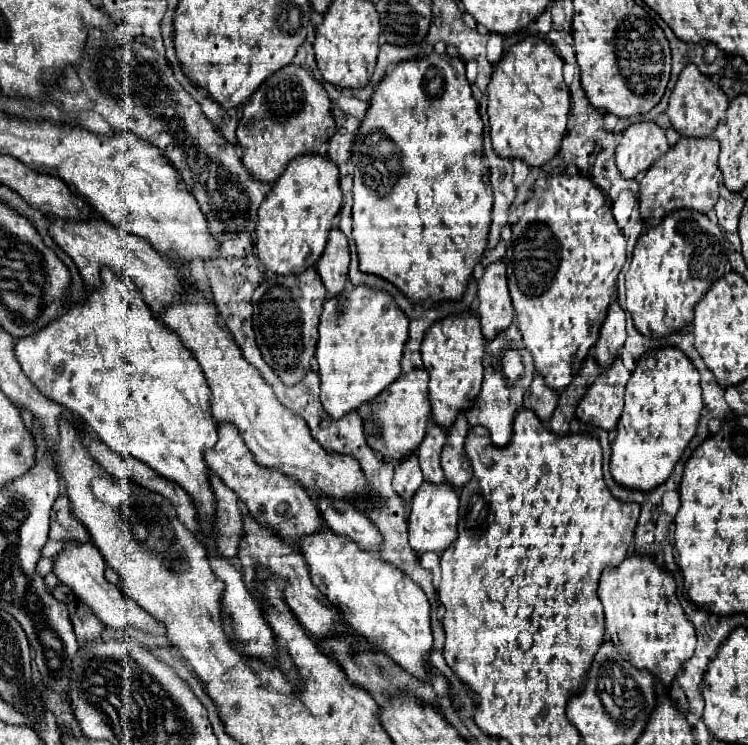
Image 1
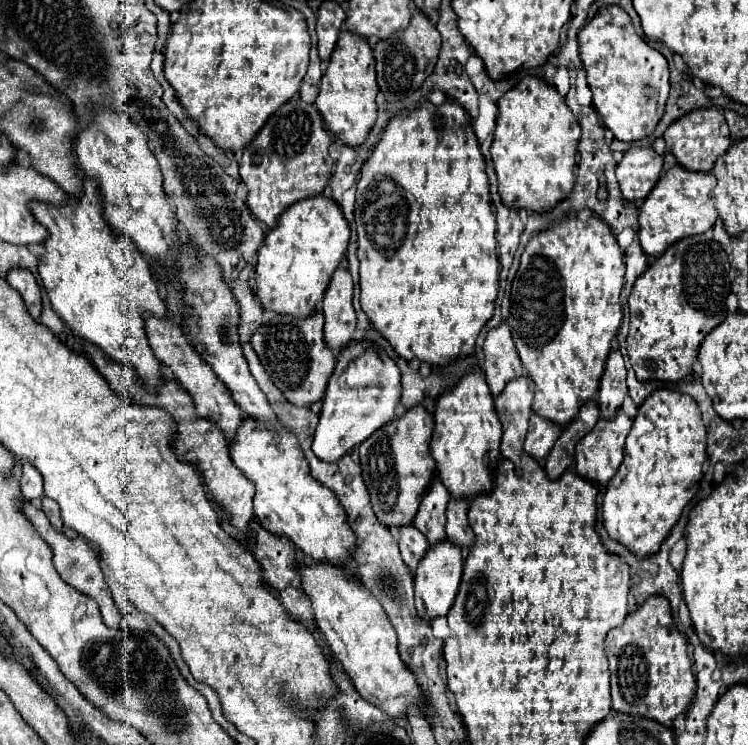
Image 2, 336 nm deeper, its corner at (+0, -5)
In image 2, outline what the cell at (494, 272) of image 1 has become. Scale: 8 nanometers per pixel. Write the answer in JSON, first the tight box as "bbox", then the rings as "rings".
{"bbox":[482,321,522,395],"rings":[[[506,321],[488,331],[488,337],[484,341],[482,369],[486,373],[486,383],[492,395],[498,395],[504,389],[506,381],[522,375],[522,363],[518,359]]]}

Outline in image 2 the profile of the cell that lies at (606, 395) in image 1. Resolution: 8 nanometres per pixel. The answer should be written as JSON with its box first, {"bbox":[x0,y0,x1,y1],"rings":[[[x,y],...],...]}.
{"bbox":[576,409,632,489],"rings":[[[618,409],[618,415],[614,415],[614,419],[600,419],[596,423],[596,427],[576,447],[576,473],[580,477],[594,481],[600,489],[604,489],[622,463],[624,439],[628,435],[630,427],[632,427],[632,419],[622,409]]]}

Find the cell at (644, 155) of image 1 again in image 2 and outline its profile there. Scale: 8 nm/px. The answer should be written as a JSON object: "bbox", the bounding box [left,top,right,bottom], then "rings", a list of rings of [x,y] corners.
{"bbox":[616,147,664,201],"rings":[[[632,147],[616,167],[622,195],[628,201],[644,199],[662,173],[664,159],[652,147]]]}

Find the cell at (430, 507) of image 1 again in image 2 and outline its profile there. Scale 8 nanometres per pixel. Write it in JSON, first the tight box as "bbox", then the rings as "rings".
{"bbox":[414,539,462,619],"rings":[[[446,539],[446,543],[438,543],[438,547],[428,547],[426,557],[420,559],[414,573],[414,593],[416,593],[416,609],[424,619],[434,619],[438,615],[446,615],[454,603],[462,577],[462,553],[460,547],[454,547]]]}

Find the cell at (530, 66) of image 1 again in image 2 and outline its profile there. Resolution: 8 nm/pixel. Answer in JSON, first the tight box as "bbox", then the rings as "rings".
{"bbox":[490,77,580,213],"rings":[[[524,77],[514,89],[510,89],[498,101],[498,121],[494,131],[494,143],[490,147],[496,177],[498,193],[502,201],[512,209],[528,209],[534,213],[548,211],[556,201],[564,199],[574,187],[574,165],[576,165],[576,145],[580,139],[580,125],[566,105],[564,97],[556,91],[554,85],[542,77]]]}

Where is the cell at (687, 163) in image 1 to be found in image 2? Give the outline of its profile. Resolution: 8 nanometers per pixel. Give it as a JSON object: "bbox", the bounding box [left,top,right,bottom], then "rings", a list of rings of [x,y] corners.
{"bbox":[638,165,718,255],"rings":[[[674,165],[670,171],[666,171],[640,207],[638,237],[644,253],[662,255],[668,245],[690,235],[702,235],[712,229],[714,221],[718,219],[712,193],[714,187],[716,177],[712,173],[688,171],[680,165]]]}

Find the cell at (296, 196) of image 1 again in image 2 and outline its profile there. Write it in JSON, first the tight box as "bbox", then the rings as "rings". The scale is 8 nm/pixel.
{"bbox":[256,195,350,317],"rings":[[[314,195],[292,203],[280,217],[276,227],[264,237],[258,251],[258,285],[256,295],[264,309],[288,313],[294,317],[308,317],[316,311],[334,269],[346,253],[350,237],[348,221],[338,203],[324,195]]]}

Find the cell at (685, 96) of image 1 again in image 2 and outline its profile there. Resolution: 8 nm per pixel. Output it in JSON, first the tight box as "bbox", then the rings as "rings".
{"bbox":[664,107,732,171],"rings":[[[708,107],[708,109],[696,109],[680,119],[676,119],[664,133],[664,139],[666,139],[666,151],[670,151],[676,159],[678,159],[678,165],[690,169],[690,171],[712,171],[716,159],[730,147],[732,139],[730,139],[730,133],[728,133],[728,125],[726,125],[726,119],[722,115],[720,109],[716,107]]]}

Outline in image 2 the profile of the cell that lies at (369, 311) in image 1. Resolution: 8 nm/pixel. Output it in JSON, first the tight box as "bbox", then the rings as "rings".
{"bbox":[312,339,400,461],"rings":[[[368,339],[346,345],[336,359],[334,373],[328,381],[322,399],[322,413],[320,423],[316,427],[312,451],[322,461],[338,461],[344,453],[352,451],[384,423],[392,421],[398,403],[400,403],[398,365],[390,357],[382,355],[382,349]]]}

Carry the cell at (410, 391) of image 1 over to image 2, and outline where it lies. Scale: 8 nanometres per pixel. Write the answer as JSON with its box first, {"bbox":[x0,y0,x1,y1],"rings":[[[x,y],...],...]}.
{"bbox":[360,407,436,527],"rings":[[[410,407],[402,417],[392,419],[374,435],[370,435],[360,447],[360,467],[364,483],[372,497],[372,507],[378,521],[386,527],[410,525],[422,495],[426,493],[436,473],[436,463],[430,453],[430,437],[434,429],[432,415],[422,407]]]}

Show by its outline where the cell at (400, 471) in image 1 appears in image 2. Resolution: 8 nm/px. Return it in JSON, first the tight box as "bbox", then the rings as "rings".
{"bbox":[394,525,428,569],"rings":[[[402,525],[402,527],[396,527],[394,529],[396,537],[398,537],[398,543],[400,543],[400,553],[402,553],[402,559],[406,561],[406,565],[412,569],[416,569],[418,561],[422,559],[422,555],[426,553],[428,545],[426,543],[426,537],[412,525]]]}

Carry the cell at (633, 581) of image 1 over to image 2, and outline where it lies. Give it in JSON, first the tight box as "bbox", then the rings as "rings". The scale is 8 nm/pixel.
{"bbox":[604,595,696,727],"rings":[[[662,595],[648,597],[624,623],[610,629],[604,639],[612,673],[612,707],[628,715],[644,715],[666,727],[684,713],[696,695],[696,679],[688,659],[684,633],[676,627],[670,603]]]}

